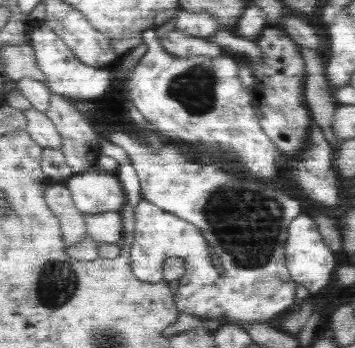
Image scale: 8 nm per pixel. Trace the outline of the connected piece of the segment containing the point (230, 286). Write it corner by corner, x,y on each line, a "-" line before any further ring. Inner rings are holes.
42,21
38,26
35,32
32,33
32,40
30,41
30,43
33,46
34,49
34,54
35,54
35,61
37,62
37,65
40,67
40,70
43,72
43,75
45,76
45,84
48,86
48,88
51,90
52,93
54,93
55,95
61,95
61,97
63,98
67,98
70,99
71,101
73,100
95,100
98,99
99,97
101,97
101,95
103,93
105,93
108,88
115,84
115,83
123,83
122,85
119,85
118,88
124,89
125,91
128,92
129,95
129,101
133,102
133,105
139,110
139,113
141,113
141,115
143,115
143,117
145,117
145,119
151,123
151,125
155,125
155,129
157,129
157,133
159,133
161,135
161,137
166,137
165,141
163,141
163,146
161,147
161,149
159,151
157,151
157,153
151,153
152,149
150,147
147,147
147,145
145,145
145,143
143,143
143,139
137,139
137,137
135,137
135,135
131,135
131,133
125,133
125,131
121,130
121,129
117,129
117,127
103,127
100,125
96,125
97,131
99,132
99,136
102,139
106,139
109,143
113,143
113,145
117,145
119,146
121,149
123,149
123,151
125,151
125,153
128,155
128,157
130,158
130,160
132,161
132,166
135,168
136,174
138,175
139,181
140,181
140,190
142,193
142,198
146,199
147,201
150,201
151,203
154,203
155,205
157,205
157,207
160,207
163,211
169,212
169,213
174,213
175,215
177,215
177,217
180,217
181,219
184,219
185,221
189,221
189,223
193,223
193,225
196,225
201,232
201,235
203,235
203,237
206,239
206,242
209,244
209,247
211,249
211,252
213,253
213,255
215,256
215,259
217,259
217,265
219,267
219,283
221,284
221,289
219,289
219,291
213,291
213,295
215,295
215,297
205,297
205,295
203,295
203,297
197,297
197,291
195,291
195,289
197,289
197,287
193,287
193,283
191,283
191,281
193,281
193,277
185,277
185,274
183,274
183,277
181,277
181,279
179,280
179,288
177,289
177,293
176,293
176,302
177,302
177,310
181,311
181,313
186,313
192,316
197,316
201,319
222,319
225,323
227,324
231,324
231,325
237,325
237,326
241,326
242,328
245,327
245,325
249,325
249,323
266,323
267,321
269,321
270,319
273,319
273,317
277,317
277,315
279,315
280,313
283,313
285,311
288,311
290,306
293,306
293,300
295,300
295,295
296,295
296,286
297,284
290,279
290,273
289,270
287,269
286,266
286,261
285,261
285,244
288,238
288,227
289,224
299,215
301,214
301,199
300,198
296,198
295,196
289,194
289,192
284,191
283,189
278,189
277,187
275,187
275,185
273,185
273,177
277,176
277,173
275,171
275,159
277,159
277,155
280,153
280,151
277,149
277,147
275,147
275,144
272,143
272,141
269,139
269,137
267,137
267,134
265,133
265,131
263,131
263,129
261,129
258,117
256,116
256,109
253,108
253,102
256,99
256,95
254,93
253,88
252,89
247,89
246,87
244,87
244,85
241,83
240,77
238,76
238,63
235,62
229,55
227,54
222,54
219,57
207,57
205,55
193,55
193,56
187,56
187,57
177,57
176,55
173,55
172,53
169,53
167,49
164,48
162,42
160,41
159,38
157,38
156,36
156,29
148,29
147,31
143,31
143,33
141,33
142,36
142,40
143,43
147,44
147,51
146,53
141,57
141,59
139,60
139,62
137,63
137,65
135,65
135,68
133,68
133,70
131,70
131,72
129,72
128,77
129,78
122,78
120,79
119,77
116,77
117,72
117,65
115,64
111,64
110,66
103,66
103,67
91,67
88,65
85,65
84,63
81,63
81,61
79,61
74,55
73,52
71,51
71,49
69,49
69,47
67,47
67,44
60,38
60,36
58,34
56,34
46,23
45,21
-
211,151
215,151
215,155
227,155
227,153
229,153
229,157
233,157
233,159
231,159
231,161
227,161
227,159
223,159
223,163
231,163
231,169
227,169
227,167
225,167
225,165
223,165
223,167
221,167
221,165
209,165
210,161
209,159
203,159
203,157
201,157
201,155
211,155
-
235,161
237,161
237,163
239,163
239,167
237,167
237,169
235,169
235,167
233,167
233,165
235,165

